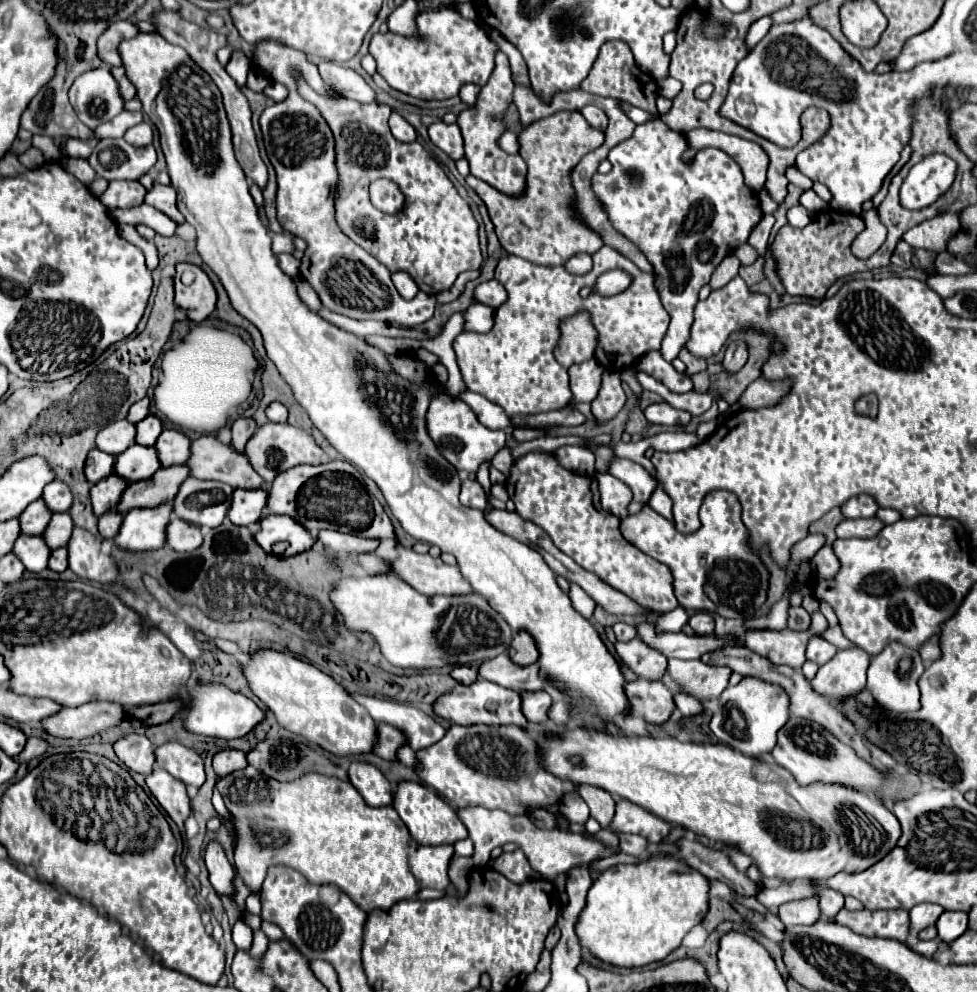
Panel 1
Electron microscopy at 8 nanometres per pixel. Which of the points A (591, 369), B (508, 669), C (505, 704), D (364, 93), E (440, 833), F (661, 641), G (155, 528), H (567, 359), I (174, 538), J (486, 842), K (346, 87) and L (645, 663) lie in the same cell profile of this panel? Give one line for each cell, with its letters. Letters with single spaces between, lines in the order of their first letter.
A
B
C
D K
E
F
G
H
I
J
L

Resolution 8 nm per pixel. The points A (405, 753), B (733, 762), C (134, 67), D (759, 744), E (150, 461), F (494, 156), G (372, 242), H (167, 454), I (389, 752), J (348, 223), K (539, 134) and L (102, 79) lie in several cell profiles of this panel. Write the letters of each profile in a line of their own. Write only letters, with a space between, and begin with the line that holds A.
A
B
C
D
E
F
G J
H
I
K
L

